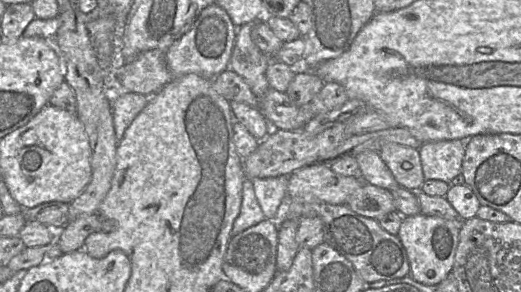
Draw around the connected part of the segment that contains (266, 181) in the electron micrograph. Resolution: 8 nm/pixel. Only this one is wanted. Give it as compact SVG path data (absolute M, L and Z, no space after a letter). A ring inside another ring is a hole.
M288 176L251 179L256 199L266 219L274 220L281 204L288 200Z

